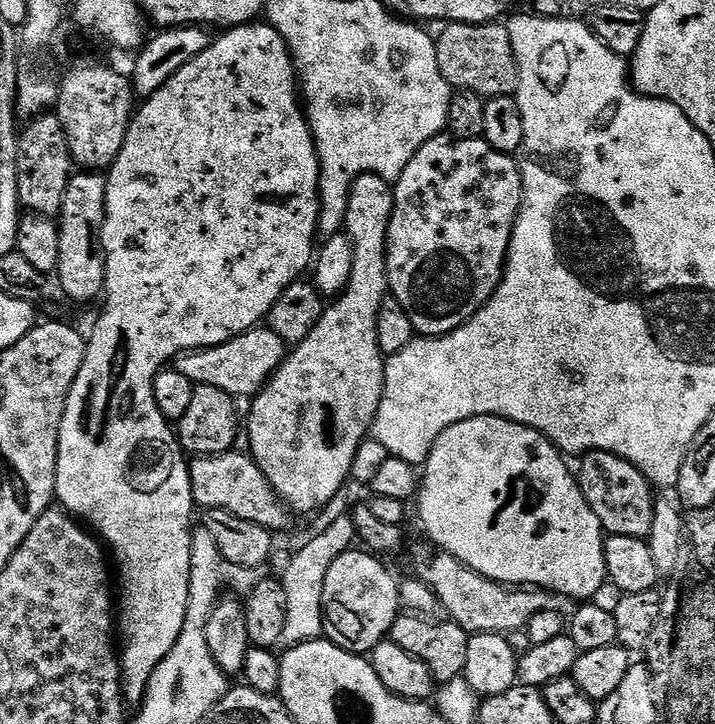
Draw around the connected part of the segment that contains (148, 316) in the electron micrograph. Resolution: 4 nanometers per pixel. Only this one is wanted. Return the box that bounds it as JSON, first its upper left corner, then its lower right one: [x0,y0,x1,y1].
[55,22,320,706]

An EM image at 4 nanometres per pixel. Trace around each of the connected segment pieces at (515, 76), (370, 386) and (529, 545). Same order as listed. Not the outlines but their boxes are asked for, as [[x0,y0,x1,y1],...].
[[435,23,520,98],[246,176,394,513],[418,416,608,602]]

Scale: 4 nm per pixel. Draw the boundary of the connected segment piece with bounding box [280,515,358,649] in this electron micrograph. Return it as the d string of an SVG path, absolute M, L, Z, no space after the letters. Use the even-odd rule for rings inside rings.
M351 515L338 518L326 530L315 533L292 557L284 568L282 583L286 590L286 627L282 629L280 644L285 649L318 640L324 636L324 615L322 614L322 586L326 586L326 573L334 566L334 558L349 551L357 543L356 527Z

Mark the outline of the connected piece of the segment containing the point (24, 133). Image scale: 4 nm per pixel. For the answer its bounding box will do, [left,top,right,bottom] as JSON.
[18,114,74,217]

